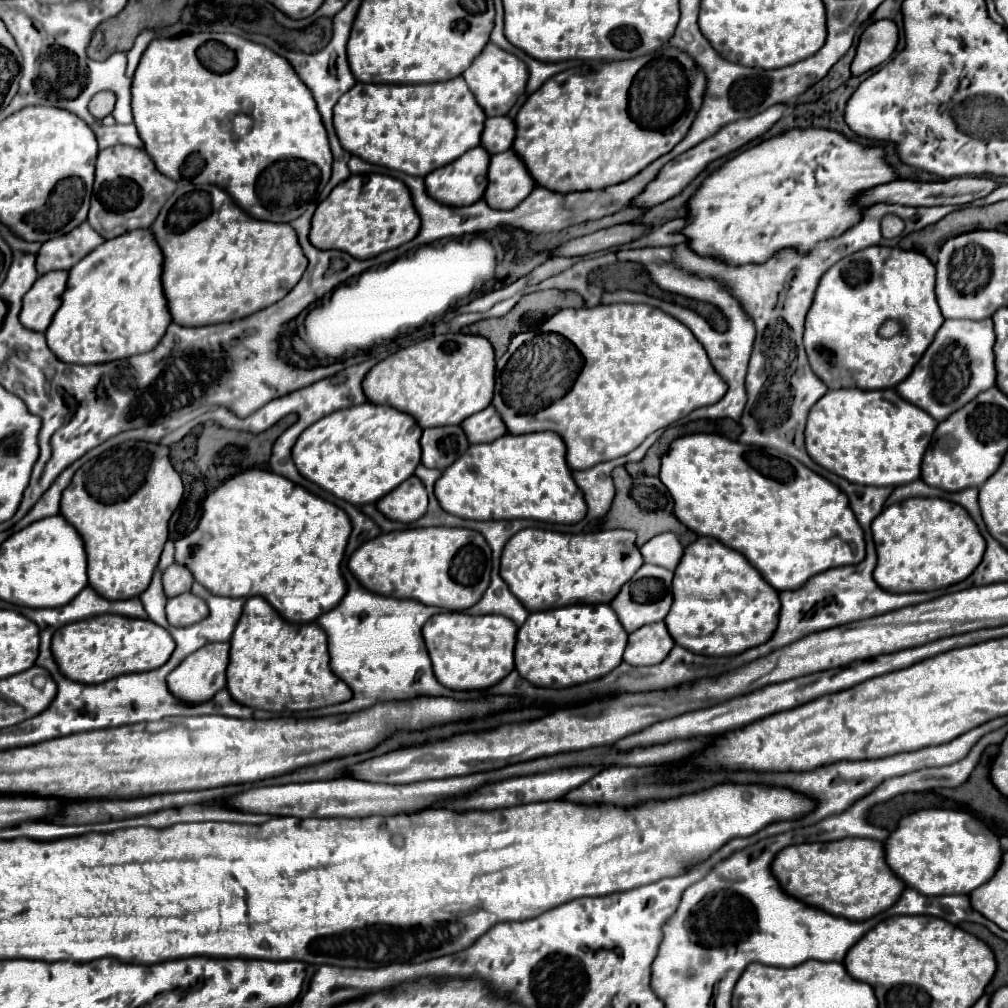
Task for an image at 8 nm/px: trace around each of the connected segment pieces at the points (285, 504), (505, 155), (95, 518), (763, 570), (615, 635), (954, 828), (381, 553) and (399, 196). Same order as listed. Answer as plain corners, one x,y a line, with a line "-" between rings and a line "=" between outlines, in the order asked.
252,468
226,480
206,496
196,530
176,542
176,560
186,564
194,574
194,580
214,594
226,594
232,598
262,596
288,622
306,624
314,622
326,610
332,610
346,594
346,580
340,564
350,530
352,524
348,514
336,504
308,492
280,474
=
512,148
490,158
488,188
484,194
490,206
500,210
514,208
534,190
534,186
536,180
530,176
526,164
=
124,442
76,470
70,486
62,492
60,514
74,526
86,544
88,584
108,600
126,600
142,594
158,566
160,552
168,540
168,520
180,506
184,484
170,462
170,448
154,442
=
692,434
692,436
684,436
684,438
676,438
668,450
668,454
662,458
662,470
660,470
660,480
664,482
664,486
670,490
672,498
674,498
674,514
676,518
686,524
690,530
698,532
700,536
714,536
720,538
720,542
724,542
726,546
738,550
764,578
766,582
770,582
770,586
774,586
776,590
792,590
798,588
802,584
806,584
814,574
820,574
824,570
836,568
836,566
846,566
846,564
858,564
864,560
866,550
864,550
864,534
860,524
856,522
856,516
848,504
846,494
834,486
832,482
828,482
826,478
818,476
816,472
808,470
806,466
802,466
798,460
788,458
788,456
776,456
770,450
764,448
756,448
756,446
746,446
740,442
732,442
720,434
=
574,604
532,612
520,626
514,648
516,670
534,686
566,688
606,676
622,662
626,630
610,604
=
920,810
914,812
898,824
898,828
886,838
886,862
894,870
896,876
904,880
908,888
916,888
926,896
944,896
944,894
970,894
972,890
986,884
1000,868
1002,862
1002,846
1000,838
976,816
962,810
=
432,526
384,532
364,542
348,560
362,586
392,598
414,598
428,606
466,610
474,606
490,584
492,552
484,536
468,528
=
352,174
322,200
312,218
310,242
320,250
342,250
354,258
374,258
410,242
420,230
420,216
402,180
386,174

